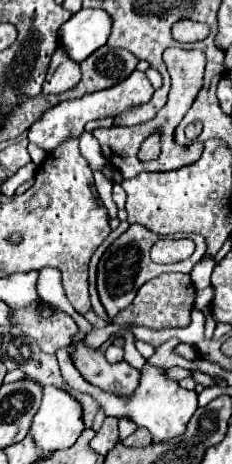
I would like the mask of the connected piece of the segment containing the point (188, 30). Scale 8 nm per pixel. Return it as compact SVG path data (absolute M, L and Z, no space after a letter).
M179 21L173 27L173 37L181 43L195 43L203 41L209 35L207 27L203 23L191 23L191 21Z

